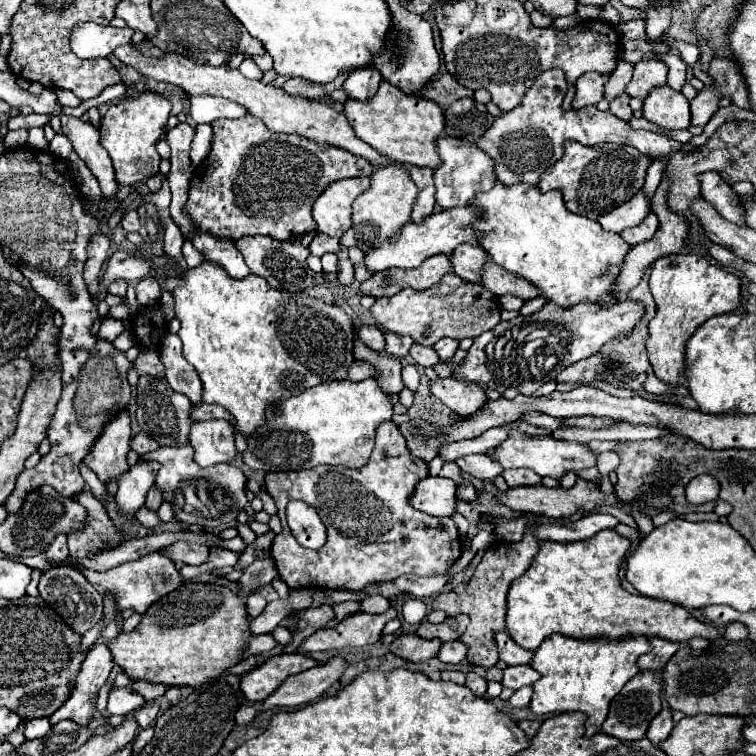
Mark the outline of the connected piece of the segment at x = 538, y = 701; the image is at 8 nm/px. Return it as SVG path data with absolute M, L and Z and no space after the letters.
M553 634L541 644L531 660L531 666L541 674L533 684L531 710L539 716L559 714L559 712L583 712L587 714L585 736L601 732L601 724L607 718L611 700L621 692L621 688L639 672L637 658L651 650L645 636L623 638L619 642L605 644L601 640L573 640L561 634Z

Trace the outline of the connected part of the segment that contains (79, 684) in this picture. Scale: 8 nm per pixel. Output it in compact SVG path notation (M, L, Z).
M101 632L99 640L87 652L81 664L81 672L77 674L69 700L65 700L65 704L53 716L49 716L51 724L57 724L61 720L75 720L81 726L89 724L95 712L97 692L107 682L113 668L113 656L109 652L107 642L109 642L109 636Z

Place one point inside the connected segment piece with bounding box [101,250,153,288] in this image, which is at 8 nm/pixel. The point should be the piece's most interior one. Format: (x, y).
(120, 265)

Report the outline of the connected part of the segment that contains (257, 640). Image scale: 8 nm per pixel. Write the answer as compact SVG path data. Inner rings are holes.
M270 633L255 635L250 638L247 645L247 656L251 654L259 654L264 651L270 651L277 647L279 643L274 639Z

